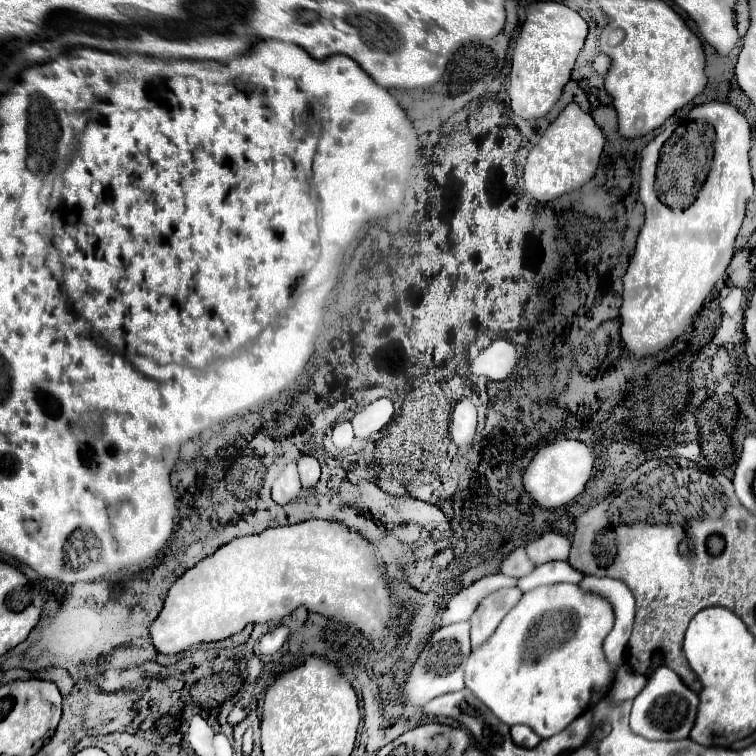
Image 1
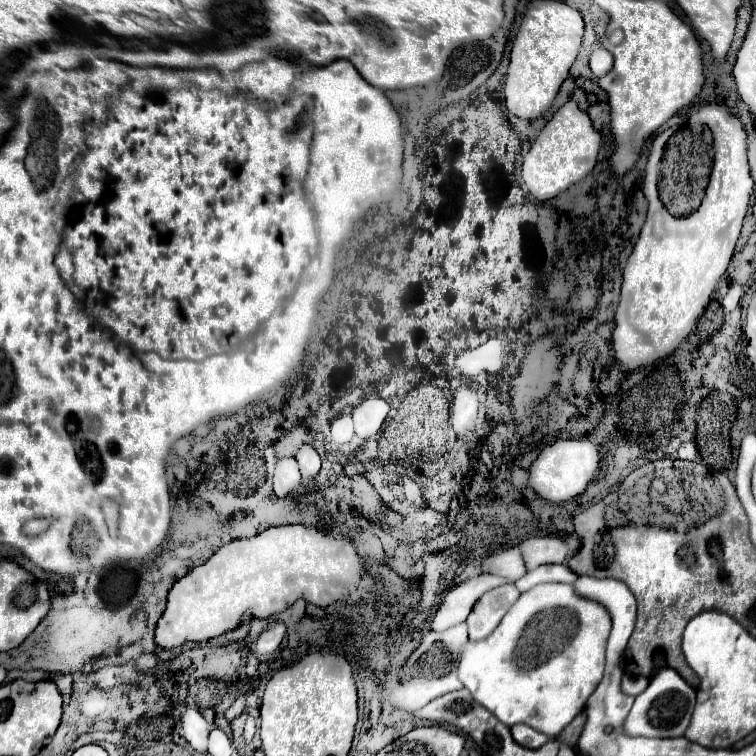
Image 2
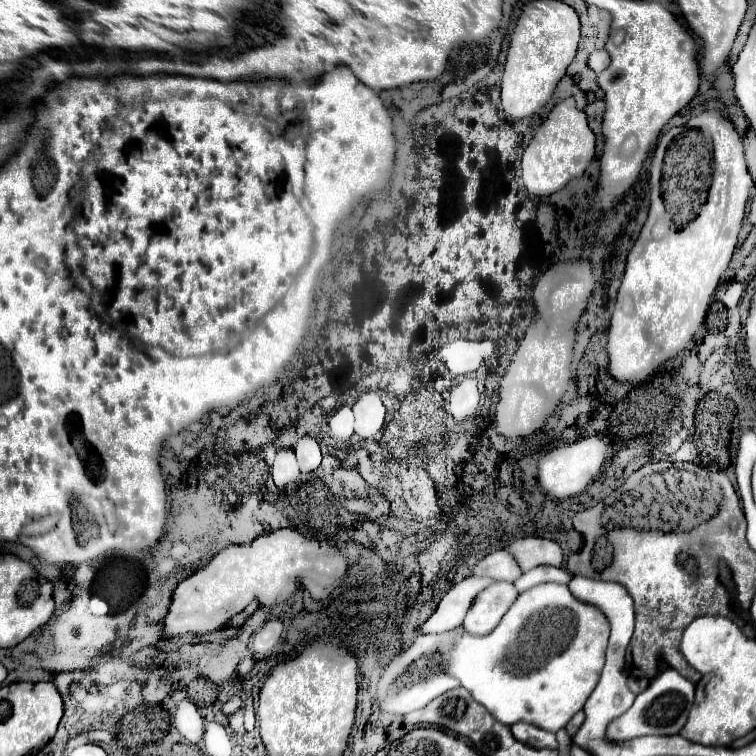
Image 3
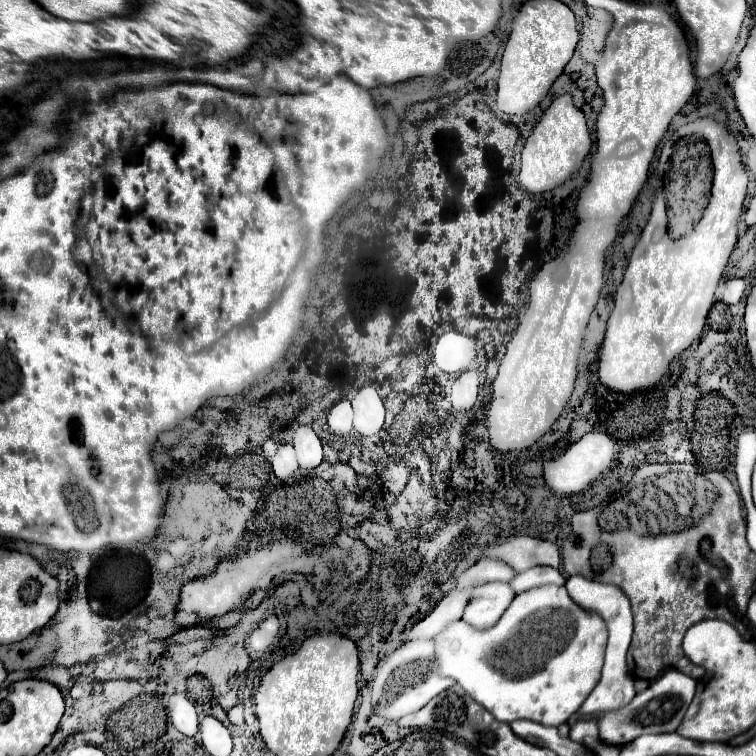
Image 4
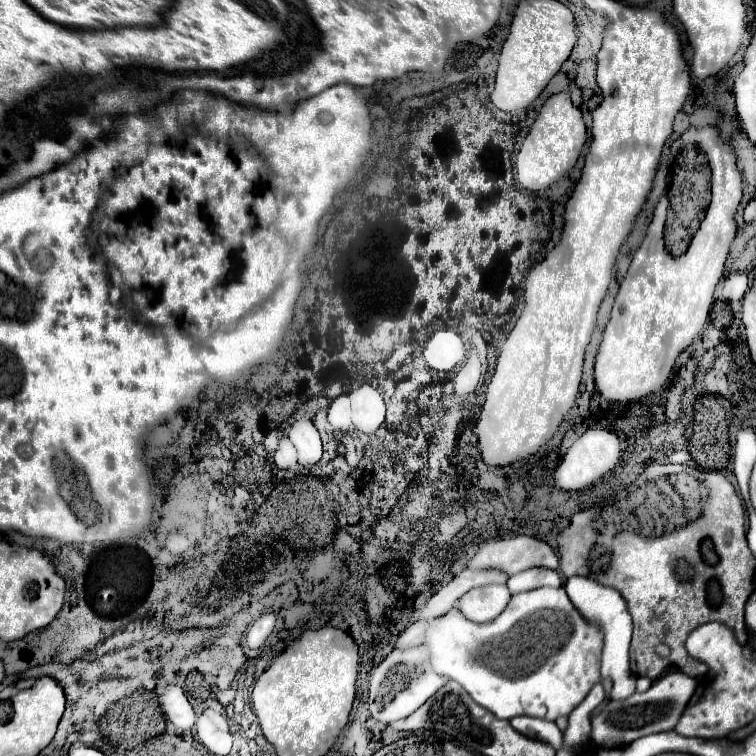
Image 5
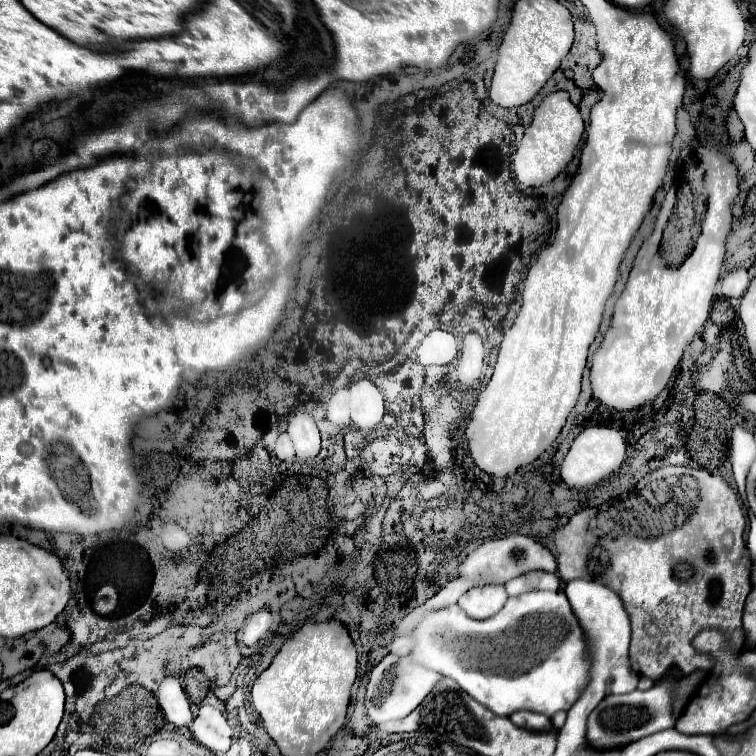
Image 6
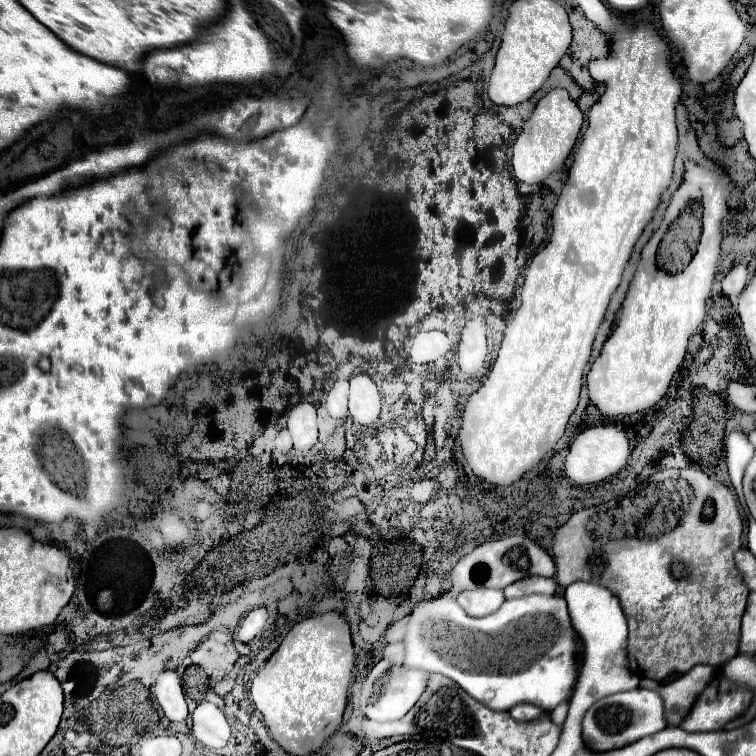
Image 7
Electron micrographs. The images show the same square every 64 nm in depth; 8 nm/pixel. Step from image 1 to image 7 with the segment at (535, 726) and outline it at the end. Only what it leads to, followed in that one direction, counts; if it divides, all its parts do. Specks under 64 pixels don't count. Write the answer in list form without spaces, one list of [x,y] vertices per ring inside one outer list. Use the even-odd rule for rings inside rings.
[[[436,596],[414,604],[404,636],[404,664],[408,668],[438,672],[458,682],[474,700],[490,706],[492,710],[510,710],[518,702],[530,702],[542,710],[556,708],[562,700],[570,698],[576,680],[576,642],[574,628],[566,610],[566,600],[554,596],[524,596],[506,600],[502,608],[484,618],[470,618],[464,610],[446,596]]]

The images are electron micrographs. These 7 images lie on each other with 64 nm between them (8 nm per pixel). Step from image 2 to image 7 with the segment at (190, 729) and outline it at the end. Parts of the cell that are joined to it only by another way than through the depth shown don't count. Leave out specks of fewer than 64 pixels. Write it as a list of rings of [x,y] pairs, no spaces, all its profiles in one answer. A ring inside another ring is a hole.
[[[174,670],[160,672],[160,676],[154,682],[154,696],[168,720],[182,722],[188,718],[188,706],[184,700],[182,682]]]

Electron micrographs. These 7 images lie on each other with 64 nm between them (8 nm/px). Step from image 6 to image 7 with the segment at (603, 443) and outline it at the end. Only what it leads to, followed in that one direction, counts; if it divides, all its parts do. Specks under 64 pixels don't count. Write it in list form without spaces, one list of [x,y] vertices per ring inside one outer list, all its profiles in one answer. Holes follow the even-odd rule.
[[[596,426],[596,428],[586,428],[576,436],[576,440],[570,444],[570,454],[566,456],[566,476],[574,484],[594,484],[602,482],[616,472],[624,468],[630,456],[630,444],[628,438],[622,430],[616,426]]]

